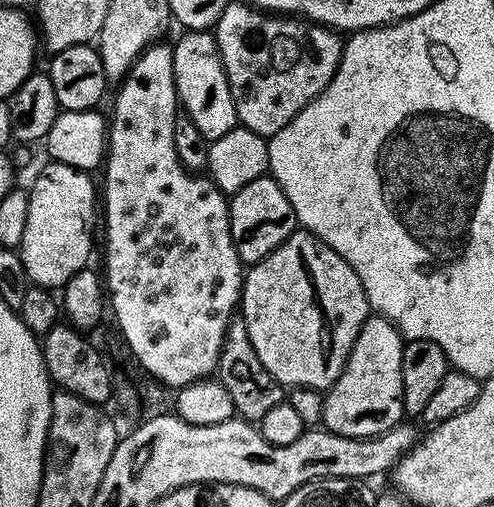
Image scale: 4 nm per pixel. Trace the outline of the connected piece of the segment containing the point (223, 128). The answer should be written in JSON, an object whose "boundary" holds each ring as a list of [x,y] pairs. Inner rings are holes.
{"boundary":[[[202,29],[184,31],[181,34],[172,45],[176,95],[183,112],[194,119],[194,127],[198,127],[198,131],[202,131],[202,135],[211,143],[238,125],[234,99],[230,95],[230,83],[222,67],[215,36]]]}

